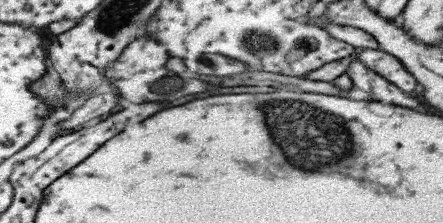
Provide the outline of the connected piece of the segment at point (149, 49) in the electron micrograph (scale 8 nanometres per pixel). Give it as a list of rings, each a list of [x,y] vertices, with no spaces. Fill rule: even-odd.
[[[148,34],[128,44],[125,51],[122,51],[122,55],[111,63],[110,68],[104,68],[104,71],[110,83],[148,69],[154,70],[156,67],[162,67],[166,65],[168,57],[170,57],[168,53],[158,51],[158,43]]]

